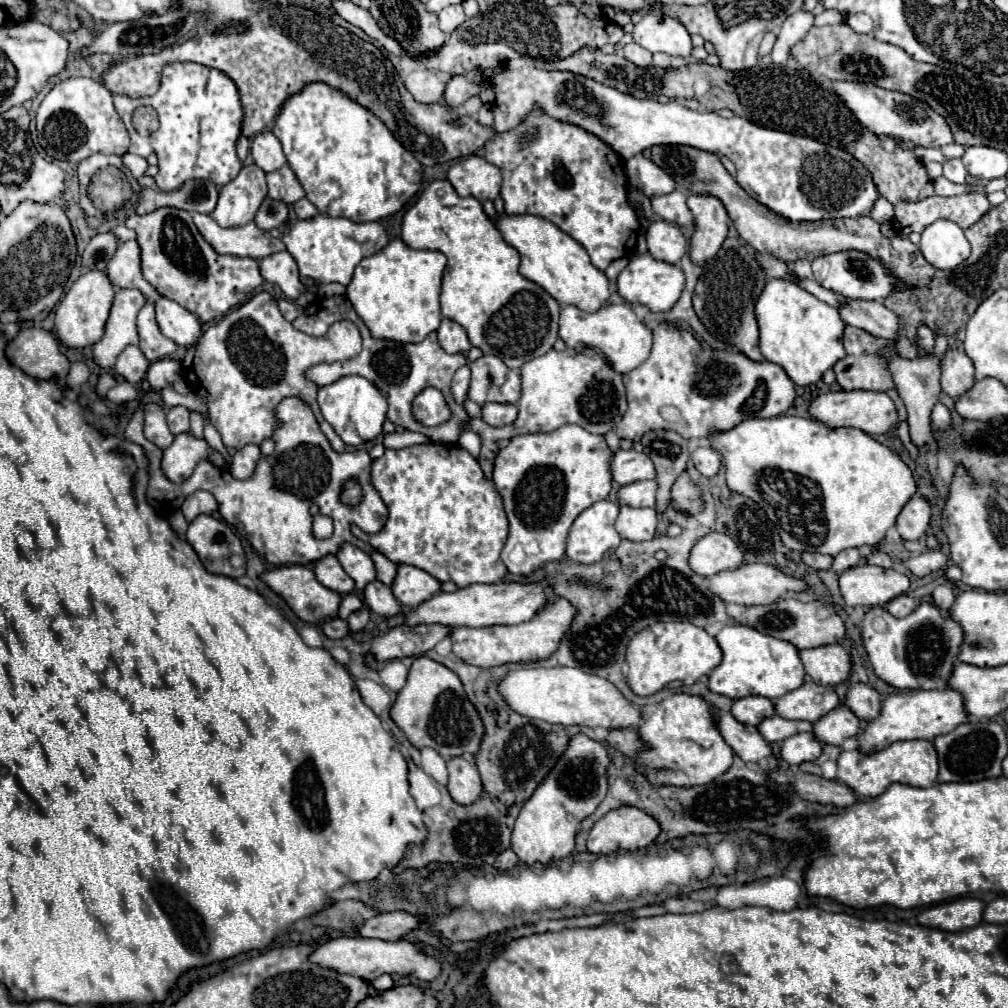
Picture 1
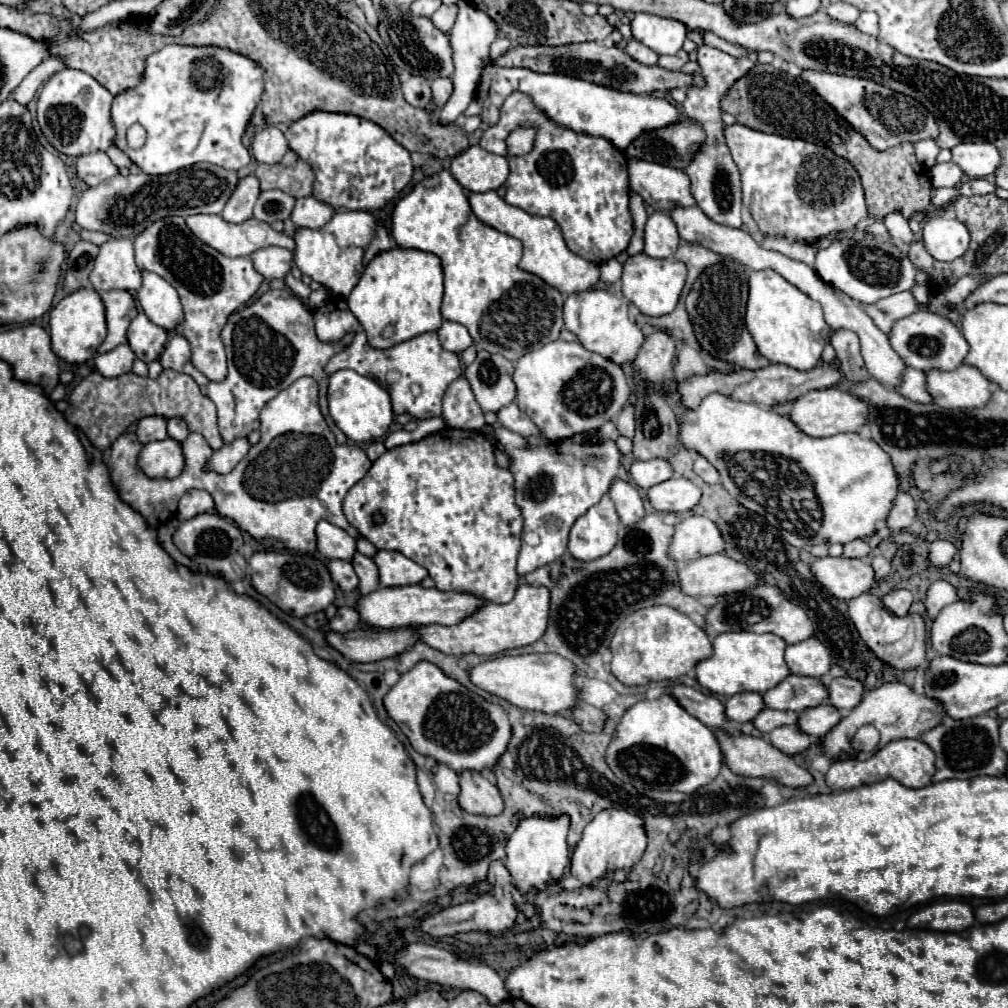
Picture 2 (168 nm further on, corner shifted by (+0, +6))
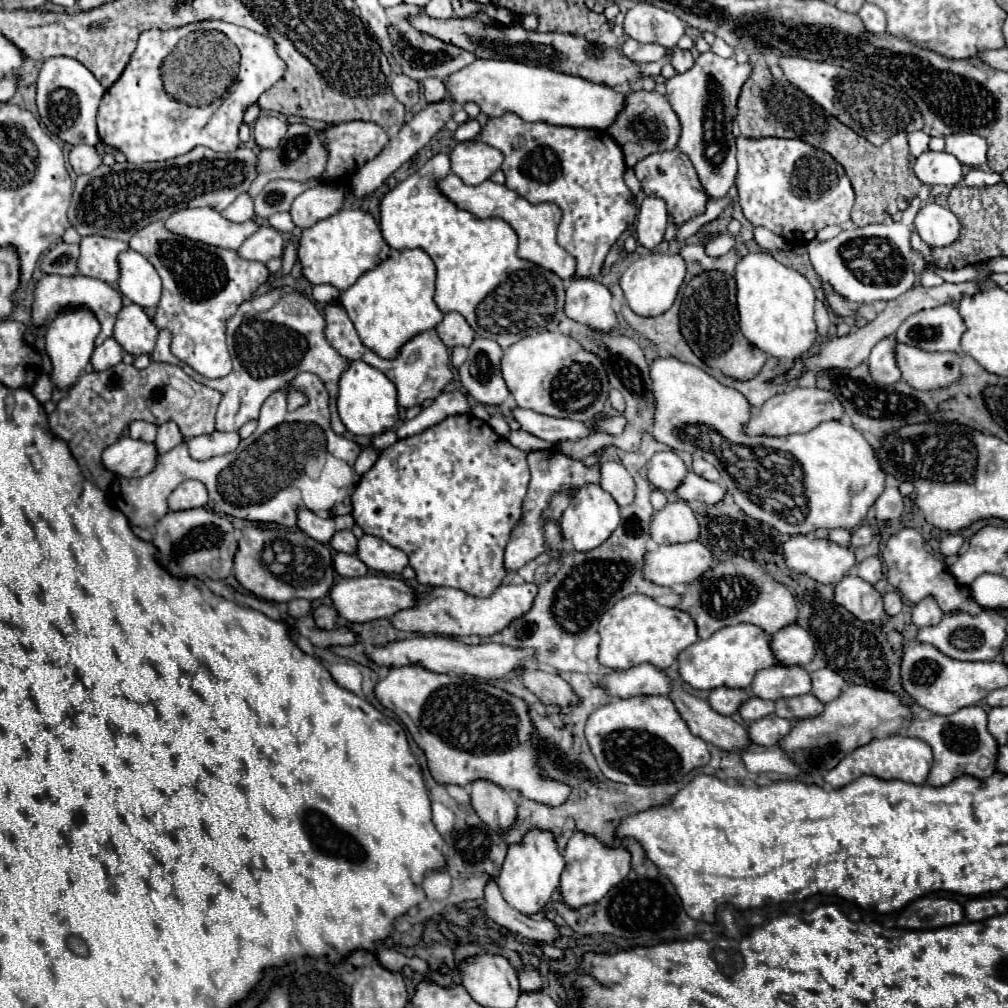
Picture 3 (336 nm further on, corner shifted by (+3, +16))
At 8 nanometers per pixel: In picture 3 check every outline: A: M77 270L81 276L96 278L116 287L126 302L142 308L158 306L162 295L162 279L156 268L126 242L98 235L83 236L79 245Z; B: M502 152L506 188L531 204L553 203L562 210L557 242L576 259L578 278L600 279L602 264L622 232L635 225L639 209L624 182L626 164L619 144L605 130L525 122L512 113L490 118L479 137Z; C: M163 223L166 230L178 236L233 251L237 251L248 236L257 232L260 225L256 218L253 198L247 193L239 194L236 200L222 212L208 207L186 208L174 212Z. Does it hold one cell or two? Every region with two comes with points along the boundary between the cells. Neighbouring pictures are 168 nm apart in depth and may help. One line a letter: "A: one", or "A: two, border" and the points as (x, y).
A: two, border (129, 247), (117, 256), (118, 277), (116, 286)
B: one
C: two, border (218, 212), (227, 219), (237, 223), (256, 220)

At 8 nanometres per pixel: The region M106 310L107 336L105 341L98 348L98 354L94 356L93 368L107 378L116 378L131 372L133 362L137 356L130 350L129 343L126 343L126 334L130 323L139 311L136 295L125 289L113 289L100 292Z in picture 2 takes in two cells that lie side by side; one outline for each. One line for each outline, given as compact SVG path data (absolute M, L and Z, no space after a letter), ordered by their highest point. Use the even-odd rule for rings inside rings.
M125 289L100 292L106 310L107 336L98 348L105 354L126 343L130 323L139 311L136 295Z
M129 343L116 346L111 352L94 356L93 368L107 378L116 378L131 372L137 356L130 350Z

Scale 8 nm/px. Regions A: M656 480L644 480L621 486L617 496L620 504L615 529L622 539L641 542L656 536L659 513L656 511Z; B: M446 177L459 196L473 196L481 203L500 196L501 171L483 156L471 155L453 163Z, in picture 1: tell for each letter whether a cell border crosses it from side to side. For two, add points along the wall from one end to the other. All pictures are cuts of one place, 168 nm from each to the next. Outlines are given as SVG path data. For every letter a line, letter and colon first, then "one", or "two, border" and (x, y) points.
A: two, border (620, 505), (647, 506), (655, 509)
B: one

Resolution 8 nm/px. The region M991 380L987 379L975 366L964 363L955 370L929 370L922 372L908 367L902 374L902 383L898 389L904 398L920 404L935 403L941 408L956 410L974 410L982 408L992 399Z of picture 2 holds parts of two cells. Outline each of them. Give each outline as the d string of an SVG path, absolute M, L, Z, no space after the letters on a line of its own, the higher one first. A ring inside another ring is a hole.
M964 363L955 370L926 371L926 389L941 408L974 410L992 399L991 380L975 366Z
M908 367L902 374L902 383L898 389L904 398L920 404L934 403L926 389L926 372Z

